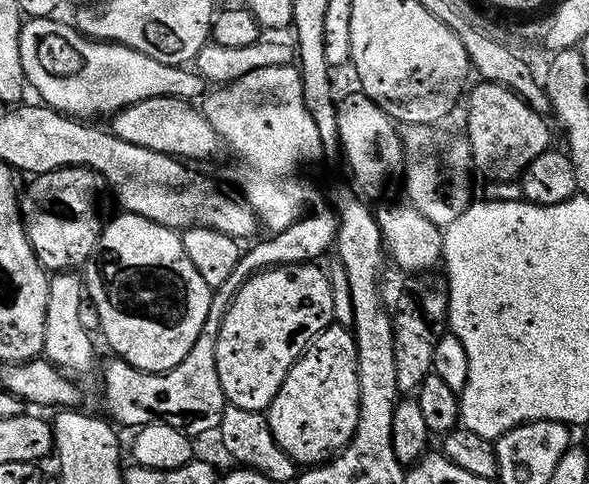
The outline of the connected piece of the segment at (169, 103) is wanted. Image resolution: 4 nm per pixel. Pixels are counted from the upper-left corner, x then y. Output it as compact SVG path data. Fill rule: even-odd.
M156 95L120 109L110 118L110 132L115 133L125 143L137 143L137 147L149 147L158 153L170 153L173 157L211 157L221 142L207 118L190 100L170 95Z

